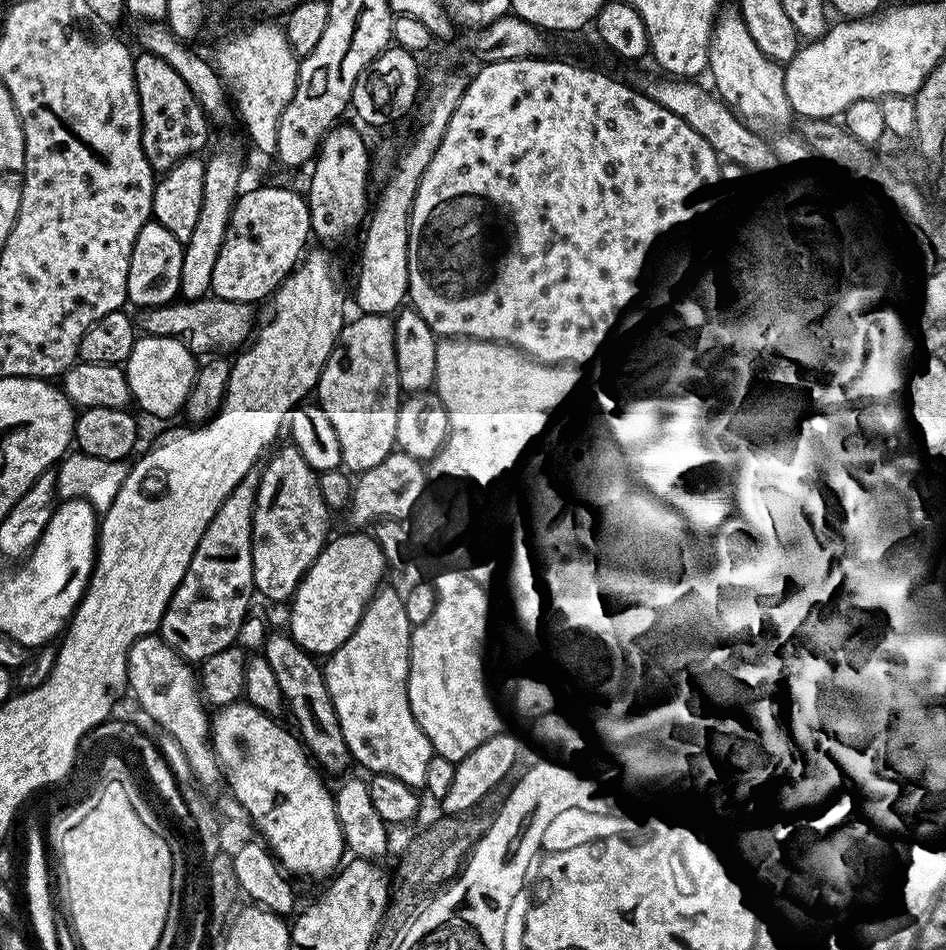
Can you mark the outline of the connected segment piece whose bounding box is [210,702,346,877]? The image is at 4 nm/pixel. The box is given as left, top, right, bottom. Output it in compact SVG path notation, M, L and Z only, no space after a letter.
M226 704L217 712L220 713L213 715L210 720L210 739L223 779L228 779L227 791L243 806L247 819L256 823L257 830L264 835L263 843L276 857L281 869L289 873L297 872L300 876L331 877L346 856L344 835L338 822L333 793L330 788L328 792L324 785L325 777L310 759L303 743L291 731L288 733L277 717L268 716L253 704Z

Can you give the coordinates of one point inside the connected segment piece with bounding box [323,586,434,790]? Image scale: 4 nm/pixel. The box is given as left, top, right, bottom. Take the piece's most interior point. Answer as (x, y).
(367, 677)

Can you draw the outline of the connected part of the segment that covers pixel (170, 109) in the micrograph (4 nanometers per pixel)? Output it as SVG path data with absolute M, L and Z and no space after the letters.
M141 51L135 57L136 62L136 89L138 90L138 102L140 103L140 137L144 147L144 157L150 162L150 166L157 173L163 174L172 168L180 160L187 160L208 140L208 128L210 121L196 101L196 95L190 90L186 82L182 82L182 74L174 70L162 58L154 54Z

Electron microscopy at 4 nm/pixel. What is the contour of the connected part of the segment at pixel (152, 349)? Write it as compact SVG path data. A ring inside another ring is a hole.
M144 334L137 337L124 369L129 395L135 404L156 418L168 418L183 409L195 382L198 360L180 339Z

